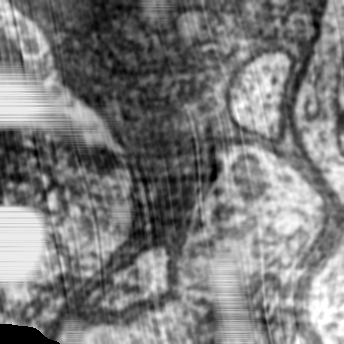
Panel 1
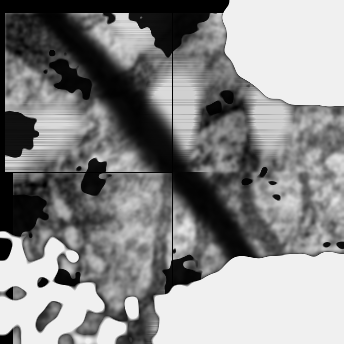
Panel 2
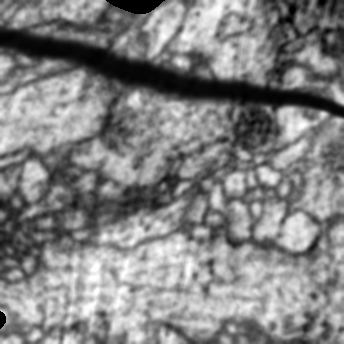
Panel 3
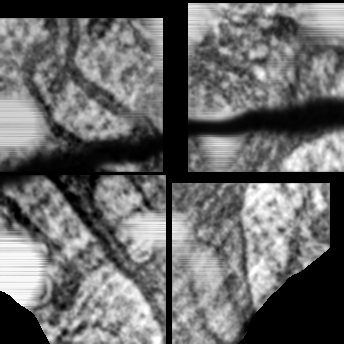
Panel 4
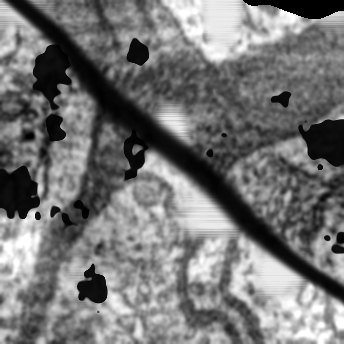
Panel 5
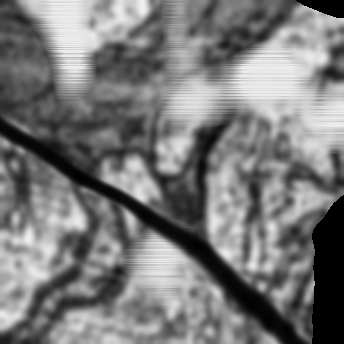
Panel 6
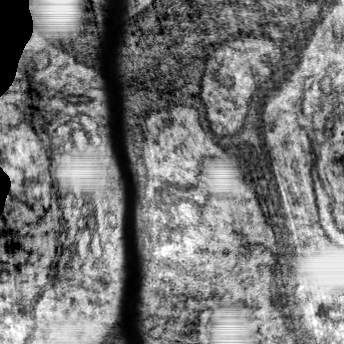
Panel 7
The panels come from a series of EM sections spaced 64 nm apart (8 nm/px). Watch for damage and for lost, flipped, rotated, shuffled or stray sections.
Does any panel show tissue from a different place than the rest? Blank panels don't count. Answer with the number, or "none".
3

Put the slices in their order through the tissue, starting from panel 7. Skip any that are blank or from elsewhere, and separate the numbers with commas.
7, 6, 5, 4, 2, 1

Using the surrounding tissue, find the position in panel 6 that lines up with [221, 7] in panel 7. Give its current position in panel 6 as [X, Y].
[186, 31]

